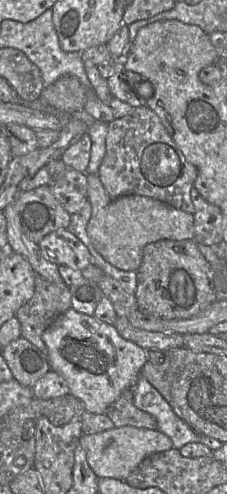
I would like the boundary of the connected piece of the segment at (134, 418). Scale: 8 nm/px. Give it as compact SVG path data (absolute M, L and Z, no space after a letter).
M134 387L127 388L106 410L115 427L131 426L136 428L157 429L156 419L134 405Z

